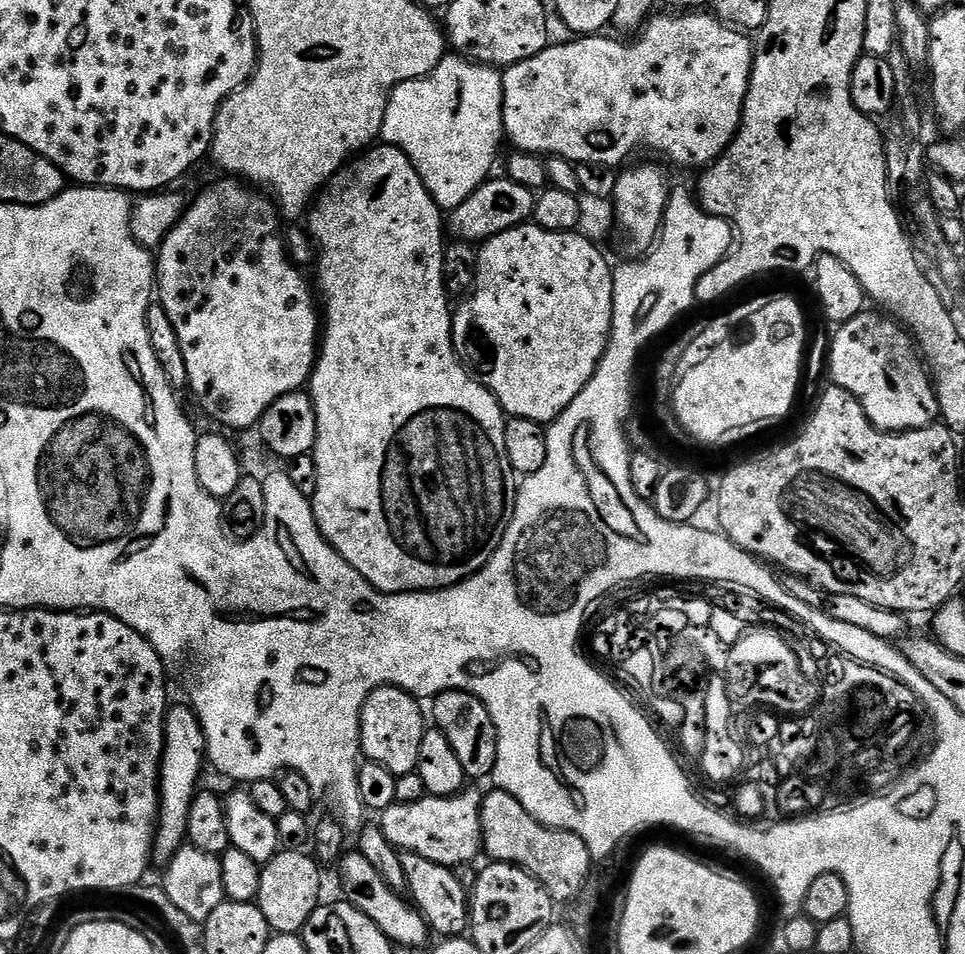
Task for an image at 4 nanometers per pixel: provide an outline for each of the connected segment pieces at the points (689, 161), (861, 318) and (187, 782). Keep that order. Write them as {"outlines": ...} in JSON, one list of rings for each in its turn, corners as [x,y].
{"outlines":[[[[704,10],[695,11],[685,11],[683,14],[668,14],[670,16],[659,16],[659,14],[653,15],[651,19],[645,23],[644,27],[639,29],[631,38],[623,44],[620,40],[611,40],[608,34],[593,34],[590,36],[581,36],[579,38],[568,38],[565,44],[556,44],[556,42],[549,43],[547,48],[542,49],[538,54],[534,54],[534,58],[526,58],[522,62],[517,64],[511,64],[509,68],[503,69],[502,75],[504,77],[504,135],[506,137],[507,143],[512,143],[511,146],[517,152],[530,152],[541,158],[547,158],[550,156],[563,156],[565,160],[570,160],[576,164],[581,164],[582,162],[602,162],[606,166],[610,166],[614,169],[619,169],[627,156],[632,156],[635,152],[640,152],[645,148],[648,152],[653,152],[656,157],[661,161],[669,160],[672,164],[677,164],[680,168],[697,168],[697,170],[703,170],[708,167],[708,165],[713,164],[716,159],[724,153],[724,149],[730,146],[730,142],[736,136],[736,132],[740,128],[740,120],[744,117],[744,99],[748,93],[748,83],[752,77],[752,53],[754,51],[754,44],[751,39],[741,29],[730,28],[728,25],[722,23],[720,20],[716,19],[715,16],[709,14]]],[[[865,310],[835,329],[836,337],[833,338],[832,349],[828,352],[831,383],[857,397],[866,418],[870,418],[874,427],[881,428],[884,432],[909,432],[912,428],[925,428],[937,423],[940,407],[936,401],[936,390],[918,355],[917,345],[895,319],[876,312]]],[[[169,707],[164,718],[164,753],[160,759],[160,818],[156,821],[154,856],[158,861],[171,860],[174,853],[185,843],[188,831],[186,818],[190,816],[190,802],[196,796],[200,771],[206,768],[204,731],[200,719],[191,707]]]]}

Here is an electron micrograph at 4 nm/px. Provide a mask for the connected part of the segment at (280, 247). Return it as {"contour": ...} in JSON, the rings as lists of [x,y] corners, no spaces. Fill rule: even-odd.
{"contour":[[[220,179],[224,180],[210,185],[193,204],[191,201],[185,207],[184,215],[172,227],[168,237],[161,242],[154,260],[154,284],[158,289],[158,302],[164,307],[166,318],[170,318],[170,326],[174,326],[174,334],[178,338],[178,346],[186,362],[187,387],[192,388],[197,402],[204,407],[205,414],[213,416],[218,423],[225,424],[228,428],[255,429],[271,404],[278,402],[278,398],[286,394],[301,391],[311,381],[312,369],[316,367],[318,341],[322,336],[322,320],[318,315],[313,285],[311,288],[307,278],[300,273],[303,271],[288,259],[285,237],[276,229],[278,216],[274,211],[273,201],[267,195],[245,186],[239,179]]]}

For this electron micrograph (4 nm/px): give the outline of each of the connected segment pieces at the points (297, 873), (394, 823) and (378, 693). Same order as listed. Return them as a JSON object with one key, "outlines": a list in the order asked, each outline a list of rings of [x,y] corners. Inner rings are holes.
{"outlines":[[[[307,851],[276,853],[270,863],[260,870],[260,885],[254,903],[260,907],[269,929],[276,934],[303,933],[310,914],[320,907],[321,865]]],[[[461,790],[454,796],[425,795],[420,800],[409,804],[392,804],[384,812],[379,813],[378,826],[382,834],[386,834],[393,846],[401,853],[413,852],[435,864],[468,864],[476,855],[481,855],[482,841],[480,838],[480,801],[479,795]]],[[[379,688],[366,698],[360,711],[360,750],[365,761],[386,766],[390,774],[405,776],[416,771],[418,746],[426,731],[426,716],[420,713],[421,701],[401,688]]]]}

